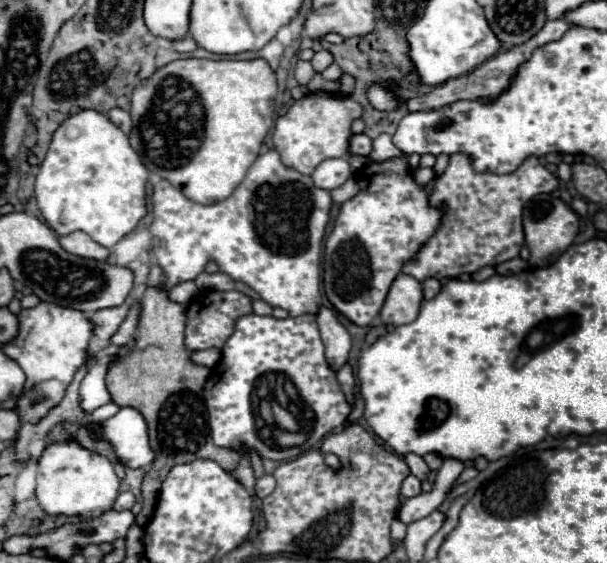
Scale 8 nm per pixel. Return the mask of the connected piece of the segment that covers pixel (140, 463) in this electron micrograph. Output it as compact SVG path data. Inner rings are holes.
M123 407L115 417L101 423L101 429L95 435L113 445L117 459L125 467L147 467L157 457L153 455L153 447L149 443L147 423L133 407Z

